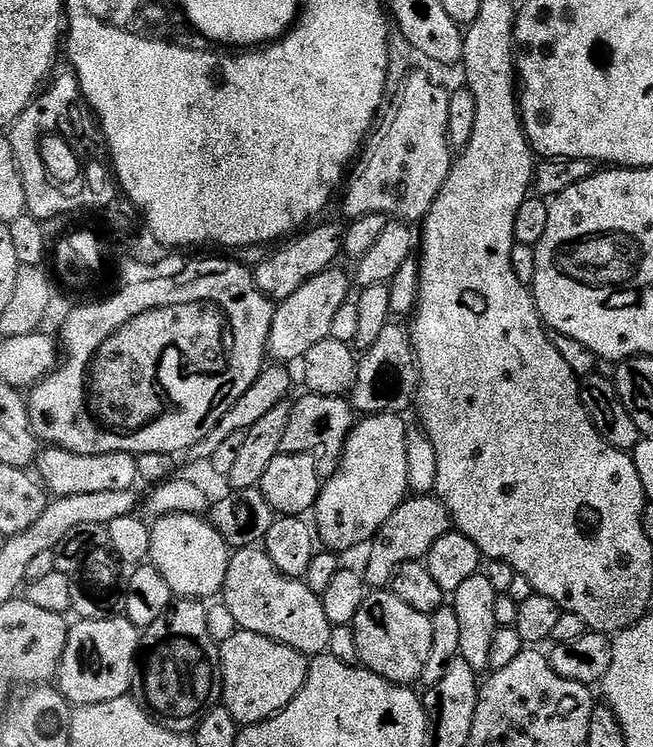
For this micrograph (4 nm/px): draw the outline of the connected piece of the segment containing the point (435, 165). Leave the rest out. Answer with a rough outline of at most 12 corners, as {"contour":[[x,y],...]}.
{"contour":[[424,72],[363,145],[349,221],[423,221],[452,169],[449,89]]}

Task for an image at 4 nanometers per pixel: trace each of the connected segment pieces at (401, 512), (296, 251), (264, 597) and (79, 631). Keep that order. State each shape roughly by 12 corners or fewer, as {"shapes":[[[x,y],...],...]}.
{"shapes":[[[435,495],[405,498],[370,541],[365,585],[387,589],[451,531]],[[332,224],[301,231],[255,265],[256,289],[269,300],[341,259]],[[263,547],[231,553],[222,603],[237,629],[309,658],[334,626],[322,597]],[[77,619],[58,665],[72,706],[133,691],[141,629]]]}

